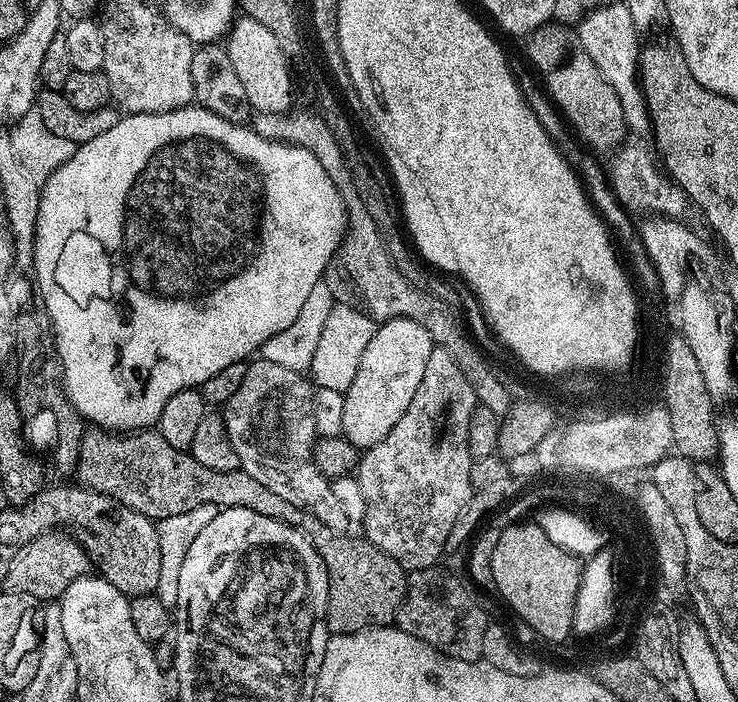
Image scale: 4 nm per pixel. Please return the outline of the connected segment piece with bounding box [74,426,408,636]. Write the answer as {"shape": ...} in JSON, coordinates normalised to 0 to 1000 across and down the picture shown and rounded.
{"shape":[[[129,607],[121,608],[108,623],[108,645],[103,654],[100,678],[104,678],[112,694],[122,695],[127,701],[137,701],[149,709],[154,709],[165,721],[203,738],[209,744],[236,738],[236,732],[252,732],[252,726],[263,726],[263,721],[279,721],[289,718],[294,726],[301,724],[332,724],[344,726],[344,732],[355,732],[360,738],[379,741],[401,752],[431,783],[436,801],[442,806],[444,819],[444,899],[451,906],[463,903],[480,903],[485,897],[497,895],[524,895],[533,887],[539,869],[547,856],[550,835],[553,833],[553,815],[545,806],[528,795],[509,776],[486,762],[467,761],[447,755],[425,732],[409,726],[404,721],[393,721],[388,709],[371,704],[355,687],[339,681],[339,675],[327,672],[324,667],[317,670],[283,670],[274,664],[260,650],[259,642],[237,638],[220,624],[215,613],[186,613],[163,620],[148,615]]]}

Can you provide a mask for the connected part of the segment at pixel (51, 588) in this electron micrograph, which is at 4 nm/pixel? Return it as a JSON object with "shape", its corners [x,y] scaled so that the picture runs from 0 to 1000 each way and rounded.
{"shape":[[[81,755],[60,758],[46,766],[24,789],[19,789],[19,801],[14,801],[14,812],[8,812],[8,823],[3,832],[18,843],[41,846],[50,858],[76,858],[85,849],[89,835],[106,823],[121,819],[122,799],[117,786],[104,783],[102,768]]]}

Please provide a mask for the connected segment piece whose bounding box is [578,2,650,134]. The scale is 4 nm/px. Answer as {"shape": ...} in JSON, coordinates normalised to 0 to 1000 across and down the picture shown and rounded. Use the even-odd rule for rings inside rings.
{"shape":[[[850,4],[817,6],[801,13],[791,27],[785,30],[783,60],[794,71],[794,77],[799,77],[805,94],[816,100],[816,111],[821,111],[827,123],[832,123],[832,134],[837,134],[837,145],[843,145],[843,162],[848,168],[852,184],[858,189],[873,191],[879,187],[881,172],[878,152],[867,127],[869,64],[862,63],[864,47],[859,37],[859,26],[854,26]]]}

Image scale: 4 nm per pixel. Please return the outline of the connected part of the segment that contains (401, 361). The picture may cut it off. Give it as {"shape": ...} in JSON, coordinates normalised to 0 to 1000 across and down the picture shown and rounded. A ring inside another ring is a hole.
{"shape":[[[541,452],[511,466],[491,504],[491,516],[485,516],[480,544],[463,561],[466,577],[461,581],[459,614],[480,637],[501,640],[539,607],[545,590],[561,573],[561,561],[566,561],[587,494],[583,476],[556,453]]]}

